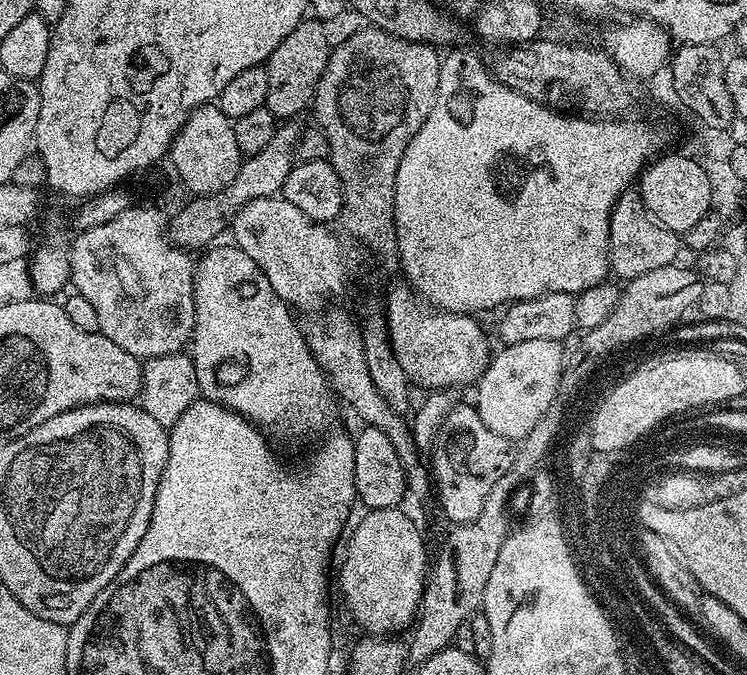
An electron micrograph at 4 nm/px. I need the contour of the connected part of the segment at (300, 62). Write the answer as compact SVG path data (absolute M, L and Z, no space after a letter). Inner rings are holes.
M306 18L282 42L278 42L278 50L270 54L266 62L270 86L266 89L266 102L264 107L276 115L277 121L288 122L299 114L303 108L307 109L312 102L312 96L318 86L318 78L326 70L330 43L328 32L323 23L315 18Z

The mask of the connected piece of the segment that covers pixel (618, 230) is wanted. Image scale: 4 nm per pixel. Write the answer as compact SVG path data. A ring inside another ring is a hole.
M629 190L622 193L616 205L612 207L610 218L608 267L611 275L621 276L621 281L624 282L633 280L641 274L650 274L650 270L659 270L661 266L677 263L679 256L676 255L679 252L682 252L681 237L652 219L639 191Z

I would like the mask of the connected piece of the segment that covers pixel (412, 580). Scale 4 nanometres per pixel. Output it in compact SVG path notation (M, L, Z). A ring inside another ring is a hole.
M403 507L365 511L364 517L356 524L352 537L348 540L348 549L344 552L344 561L340 564L340 584L344 587L344 600L356 620L368 634L387 637L411 629L420 610L420 599L424 597L424 585L430 571L430 552L424 545L424 536L420 528L404 513Z

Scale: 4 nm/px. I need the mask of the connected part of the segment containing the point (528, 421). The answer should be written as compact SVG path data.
M534 338L530 342L503 345L499 349L501 352L489 359L488 368L474 385L474 407L494 434L502 434L502 438L510 442L519 442L557 403L556 391L561 391L566 375L564 347L558 340Z

